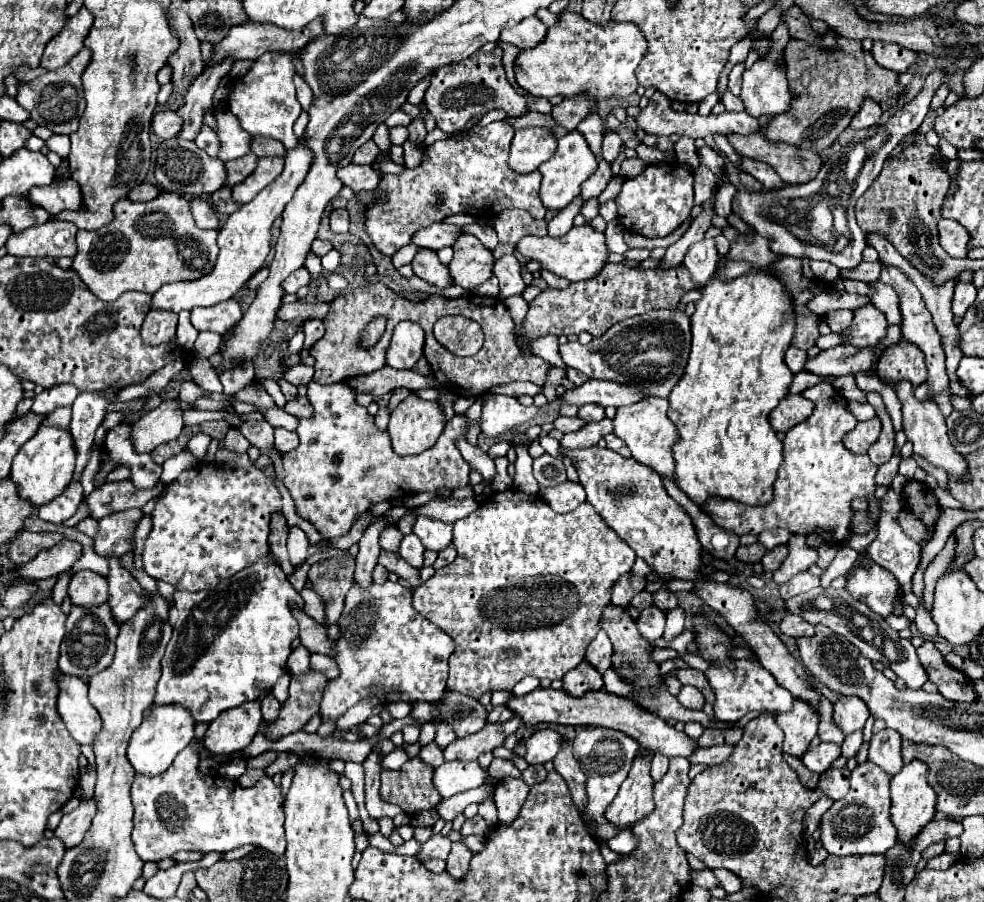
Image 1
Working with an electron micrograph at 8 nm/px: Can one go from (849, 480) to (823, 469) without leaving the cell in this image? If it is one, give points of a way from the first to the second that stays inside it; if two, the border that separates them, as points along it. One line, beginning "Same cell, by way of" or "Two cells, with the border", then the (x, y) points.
Same cell, by way of (836, 477)

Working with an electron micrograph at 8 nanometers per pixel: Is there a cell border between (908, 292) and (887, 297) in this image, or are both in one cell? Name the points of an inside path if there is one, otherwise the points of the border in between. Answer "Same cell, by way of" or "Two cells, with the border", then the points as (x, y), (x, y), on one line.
Two cells, with the border (879, 279), (881, 280), (881, 282), (884, 282), (885, 284), (892, 286), (899, 295), (900, 309), (902, 310), (903, 317), (901, 327)

